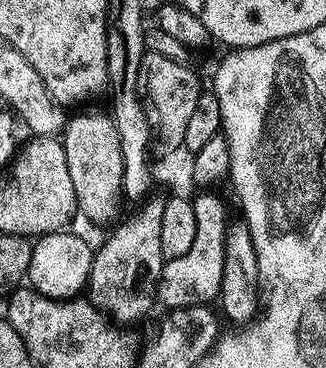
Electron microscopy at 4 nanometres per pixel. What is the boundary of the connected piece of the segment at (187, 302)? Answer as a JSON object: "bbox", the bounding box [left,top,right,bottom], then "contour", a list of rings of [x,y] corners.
{"bbox":[157,193,225,309],"contour":[[[201,193],[193,199],[195,209],[195,241],[191,244],[191,249],[183,253],[183,257],[178,259],[166,259],[165,267],[161,270],[161,276],[157,282],[157,299],[165,306],[165,309],[176,309],[179,307],[199,307],[209,305],[220,296],[221,282],[223,281],[223,245],[225,244],[225,203],[217,196],[217,193]]]}

